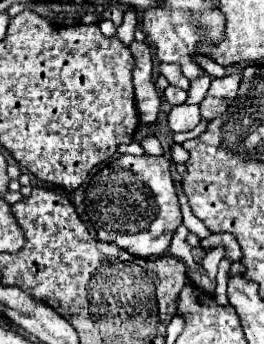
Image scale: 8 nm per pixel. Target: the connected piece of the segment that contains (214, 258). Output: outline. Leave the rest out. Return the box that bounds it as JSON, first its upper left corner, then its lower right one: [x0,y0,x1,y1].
[201,246,225,280]

